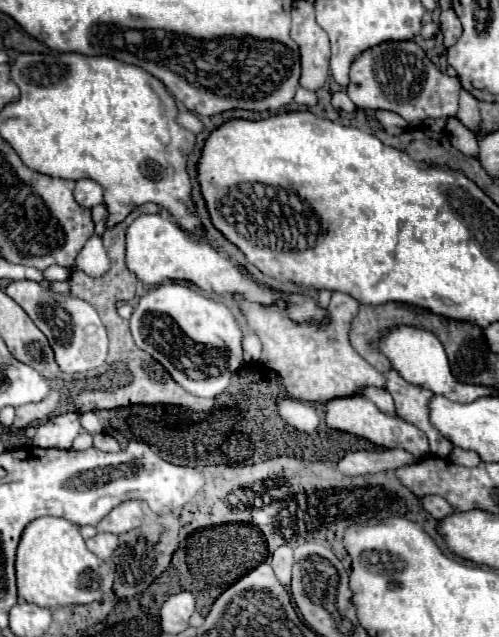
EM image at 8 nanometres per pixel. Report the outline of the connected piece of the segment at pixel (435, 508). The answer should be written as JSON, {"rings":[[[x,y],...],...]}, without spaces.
{"rings":[[[424,496],[422,498],[422,506],[434,516],[434,518],[438,518],[438,520],[442,520],[442,518],[446,518],[446,516],[452,516],[456,510],[444,500],[444,498],[440,498],[440,496]]]}

